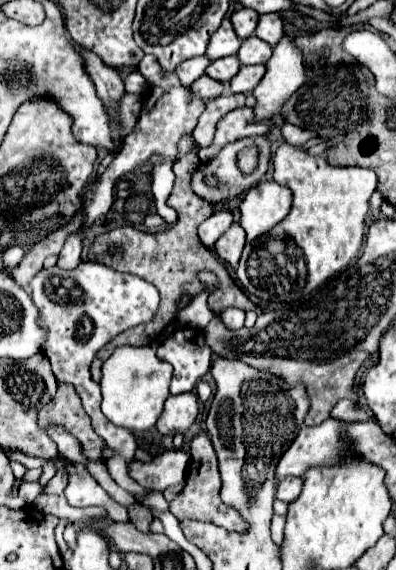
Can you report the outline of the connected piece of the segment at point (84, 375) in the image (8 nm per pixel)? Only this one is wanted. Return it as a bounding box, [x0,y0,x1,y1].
[30,262,160,498]

